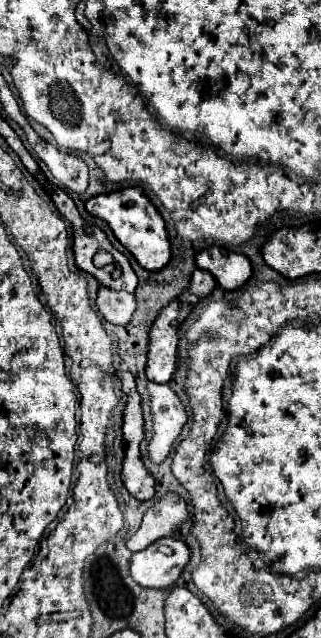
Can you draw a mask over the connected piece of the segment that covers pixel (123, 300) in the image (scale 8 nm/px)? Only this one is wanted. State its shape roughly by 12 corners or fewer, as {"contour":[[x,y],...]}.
{"contour":[[100,288],[96,304],[108,322],[130,324],[134,294]]}

